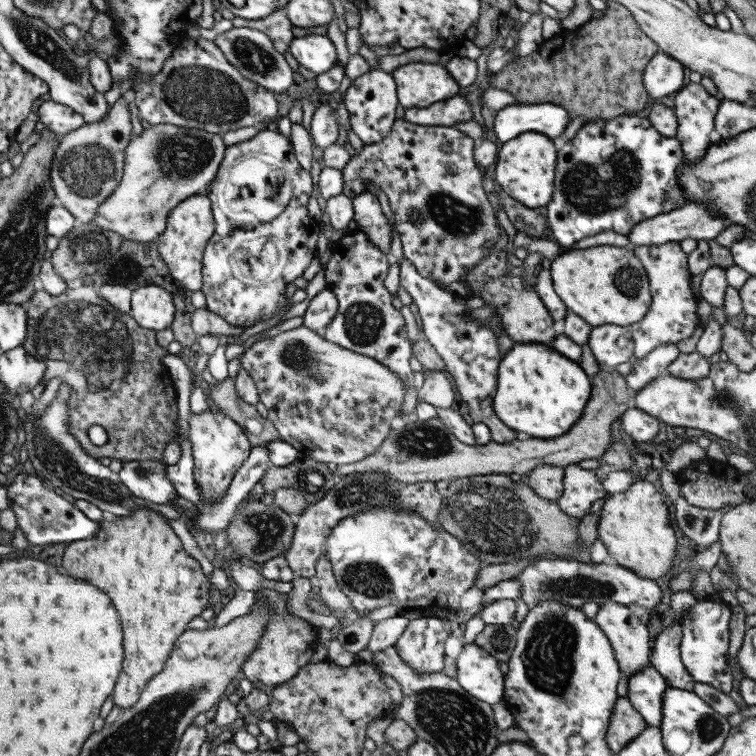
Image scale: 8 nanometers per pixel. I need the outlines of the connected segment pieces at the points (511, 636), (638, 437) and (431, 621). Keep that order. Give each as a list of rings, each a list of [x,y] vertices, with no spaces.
[[[485,624],[475,636],[473,644],[493,656],[495,660],[507,662],[510,651],[515,649],[516,630],[510,624]]]
[[[630,406],[618,420],[621,429],[639,444],[650,443],[659,432],[659,421],[637,407]]]
[[[421,616],[409,620],[394,645],[401,661],[417,673],[441,671],[444,643],[450,635],[443,624],[443,621],[434,617]]]

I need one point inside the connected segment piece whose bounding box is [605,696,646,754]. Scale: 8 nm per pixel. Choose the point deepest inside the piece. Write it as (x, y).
(625, 722)

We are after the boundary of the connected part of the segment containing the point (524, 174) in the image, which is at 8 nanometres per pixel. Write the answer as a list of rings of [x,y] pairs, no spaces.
[[[523,132],[501,144],[497,151],[494,175],[495,185],[507,193],[507,196],[527,208],[545,206],[551,200],[553,179],[557,165],[556,142],[539,132]]]

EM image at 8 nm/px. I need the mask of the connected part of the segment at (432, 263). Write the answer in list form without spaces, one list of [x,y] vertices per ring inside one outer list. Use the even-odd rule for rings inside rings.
[[[403,119],[393,122],[388,137],[375,144],[361,146],[359,154],[351,156],[341,170],[342,194],[347,198],[359,196],[369,186],[385,193],[392,212],[391,222],[399,234],[402,254],[419,275],[437,283],[459,282],[459,277],[481,261],[497,237],[496,207],[487,190],[481,187],[481,174],[474,164],[473,140],[455,127],[418,126]],[[409,212],[417,212],[421,222],[411,221]]]

